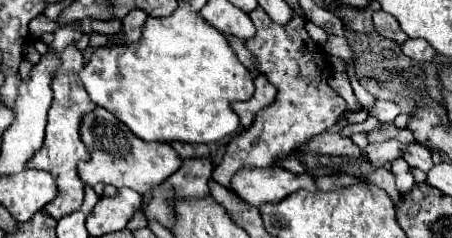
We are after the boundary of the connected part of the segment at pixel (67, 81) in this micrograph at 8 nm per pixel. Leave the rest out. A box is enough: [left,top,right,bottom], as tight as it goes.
[27,44,97,220]

